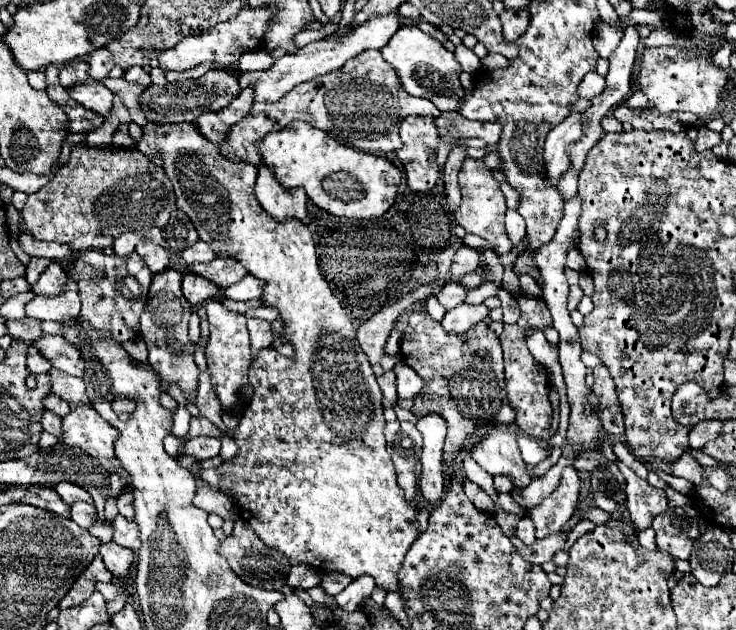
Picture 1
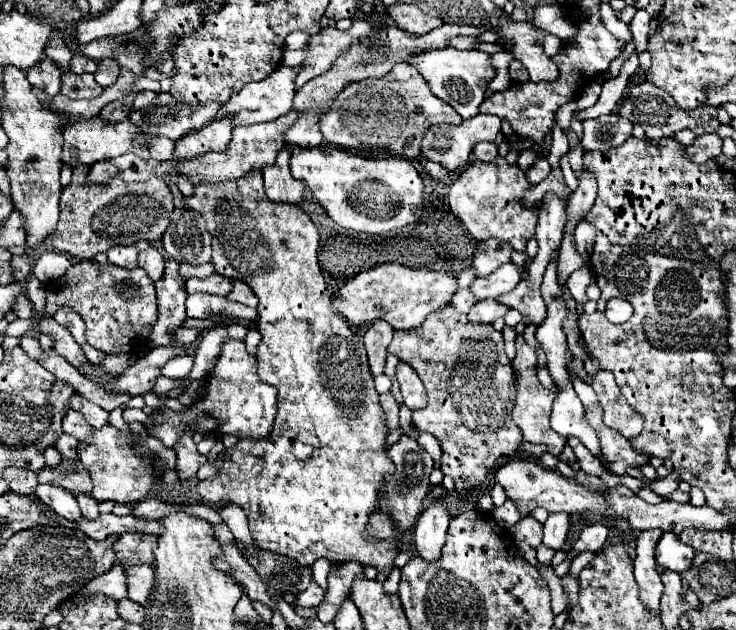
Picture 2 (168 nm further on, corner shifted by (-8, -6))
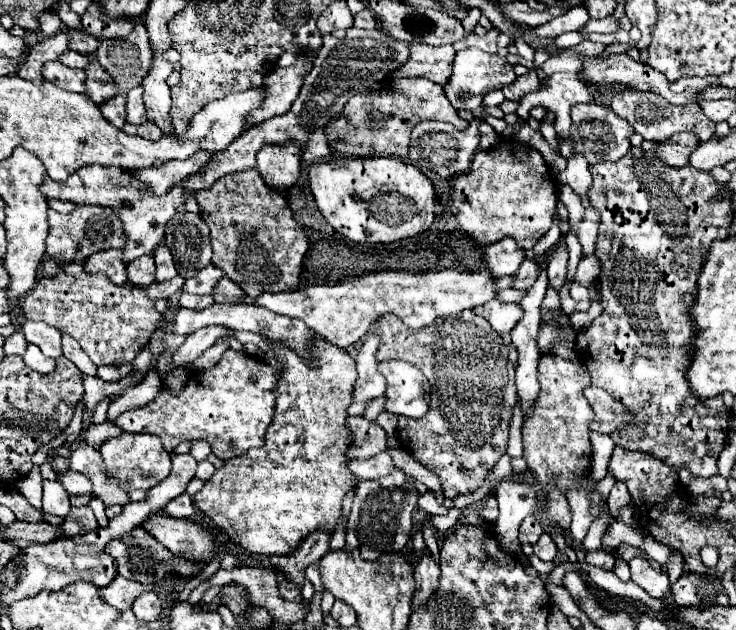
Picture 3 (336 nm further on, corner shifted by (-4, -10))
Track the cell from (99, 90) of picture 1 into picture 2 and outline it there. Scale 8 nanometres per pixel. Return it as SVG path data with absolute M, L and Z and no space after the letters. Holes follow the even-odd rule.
M64 72L62 74L62 88L60 92L72 100L78 98L96 98L102 92L102 86L96 84L92 74L72 74L72 72Z

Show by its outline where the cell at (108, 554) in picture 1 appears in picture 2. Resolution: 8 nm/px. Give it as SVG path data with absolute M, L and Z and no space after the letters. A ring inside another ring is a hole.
M150 566L126 568L126 576L128 576L130 600L136 600L138 604L146 606L152 596L152 588L154 588L154 570Z

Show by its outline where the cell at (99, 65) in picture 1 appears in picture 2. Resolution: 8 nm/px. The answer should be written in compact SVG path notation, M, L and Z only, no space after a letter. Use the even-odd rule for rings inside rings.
M104 58L104 60L98 62L98 70L96 70L96 74L94 74L94 80L96 80L102 88L106 88L106 86L110 86L110 84L116 80L116 76L120 74L118 70L120 70L120 68L118 68L118 64L116 64L114 60Z

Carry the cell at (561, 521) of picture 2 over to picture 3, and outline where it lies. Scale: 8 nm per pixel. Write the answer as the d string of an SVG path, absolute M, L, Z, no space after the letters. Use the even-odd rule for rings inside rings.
M544 532L544 534L540 536L540 540L534 544L534 554L536 554L540 560L554 560L554 558L556 558L558 548L556 548L556 544L552 542L550 534Z

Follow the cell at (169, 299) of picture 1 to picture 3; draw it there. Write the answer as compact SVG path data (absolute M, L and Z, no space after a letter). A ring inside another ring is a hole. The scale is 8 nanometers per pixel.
M158 246L158 250L154 252L154 260L156 260L156 280L158 282L174 278L178 274L174 260L172 260L172 254L168 252L166 246Z

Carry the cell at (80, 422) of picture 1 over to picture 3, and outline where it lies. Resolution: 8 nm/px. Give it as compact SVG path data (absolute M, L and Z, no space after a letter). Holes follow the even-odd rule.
M124 432L116 438L106 440L100 446L100 454L102 454L108 476L116 478L120 488L126 494L132 494L134 490L150 490L170 474L170 454L160 444L160 438L152 436L152 434L128 434L128 432Z

